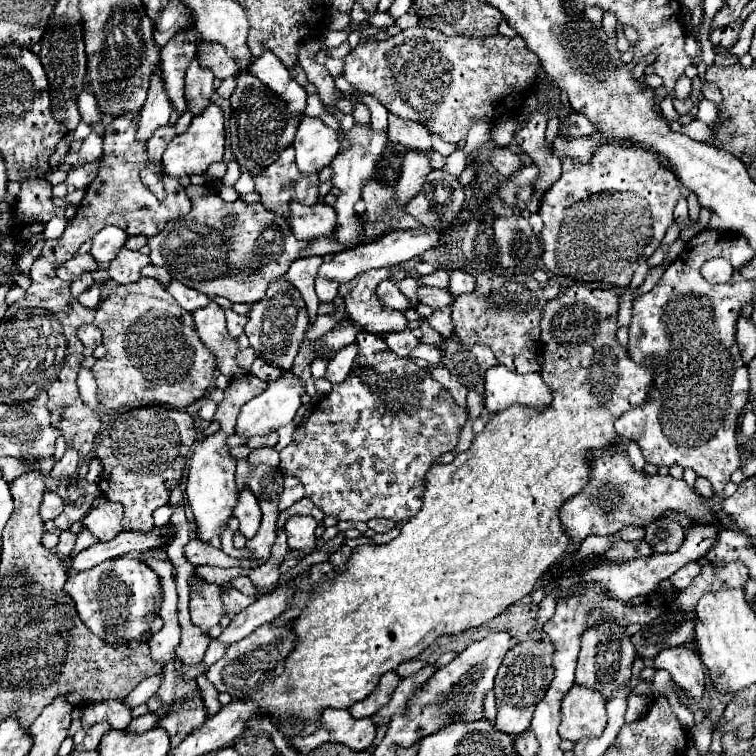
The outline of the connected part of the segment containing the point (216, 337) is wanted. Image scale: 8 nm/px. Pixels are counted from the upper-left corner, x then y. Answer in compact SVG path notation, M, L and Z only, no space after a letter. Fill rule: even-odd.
M211 300L205 308L193 310L191 316L193 316L195 332L197 332L199 340L215 356L217 370L227 378L247 374L247 370L243 370L235 364L235 356L237 356L239 348L237 348L237 340L231 338L225 328L223 308Z

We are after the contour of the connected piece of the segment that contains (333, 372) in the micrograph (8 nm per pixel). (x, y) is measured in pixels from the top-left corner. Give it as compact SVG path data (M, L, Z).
M351 344L349 348L343 348L341 352L337 352L337 356L333 356L333 360L329 360L329 368L327 368L325 378L331 384L343 382L351 372L351 364L353 364L355 356L357 356L357 344Z

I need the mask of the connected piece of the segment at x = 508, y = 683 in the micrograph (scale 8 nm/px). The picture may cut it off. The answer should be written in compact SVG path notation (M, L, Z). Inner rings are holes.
M549 640L521 642L507 652L503 664L495 676L495 698L497 698L497 720L495 728L505 734L521 734L529 728L535 706L545 696L553 680L553 644Z

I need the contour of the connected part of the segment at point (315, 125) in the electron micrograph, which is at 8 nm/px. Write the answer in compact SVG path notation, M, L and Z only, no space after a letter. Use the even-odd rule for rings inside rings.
M303 116L293 140L293 148L297 152L295 162L303 174L319 172L323 166L329 166L329 160L333 160L337 154L337 130L325 126L319 118Z

